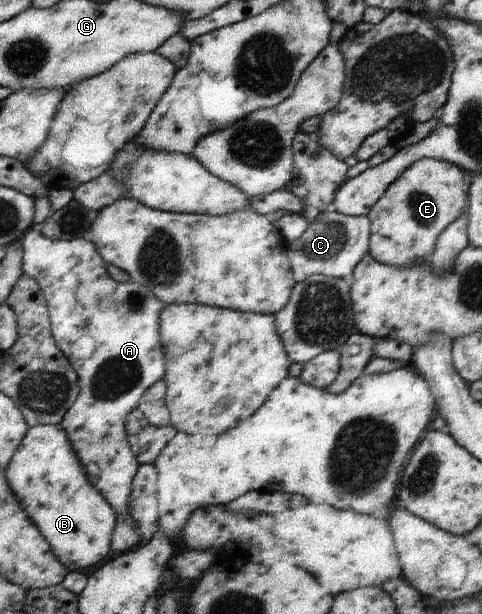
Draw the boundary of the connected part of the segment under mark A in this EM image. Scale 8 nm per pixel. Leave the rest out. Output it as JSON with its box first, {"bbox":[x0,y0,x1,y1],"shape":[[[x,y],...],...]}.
{"bbox":[21,229,168,553],"shape":[[[27,229],[21,240],[23,249],[21,270],[37,281],[45,297],[51,332],[57,348],[69,359],[77,372],[80,388],[77,400],[65,413],[60,422],[69,438],[73,452],[77,453],[79,464],[87,480],[95,490],[115,509],[116,524],[112,534],[111,550],[126,553],[141,540],[137,524],[129,516],[129,496],[133,476],[140,464],[131,452],[125,420],[129,412],[137,408],[143,392],[165,376],[165,355],[159,336],[159,314],[168,304],[157,300],[148,288],[133,281],[118,283],[107,274],[106,262],[94,243],[86,238],[70,241],[51,240],[38,230]]]}

